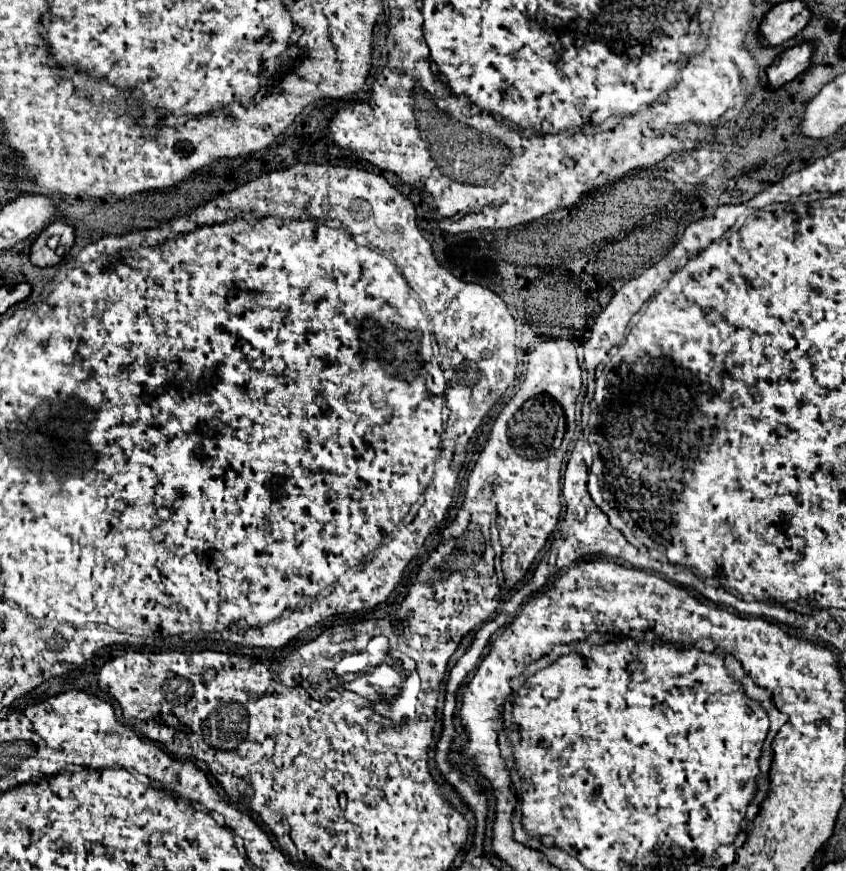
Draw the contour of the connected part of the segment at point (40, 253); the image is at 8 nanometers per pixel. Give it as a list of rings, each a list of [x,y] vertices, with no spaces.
[[[59,217],[47,229],[43,229],[39,237],[33,241],[31,247],[33,265],[51,267],[59,263],[71,249],[73,241],[75,241],[75,229],[63,217]]]

